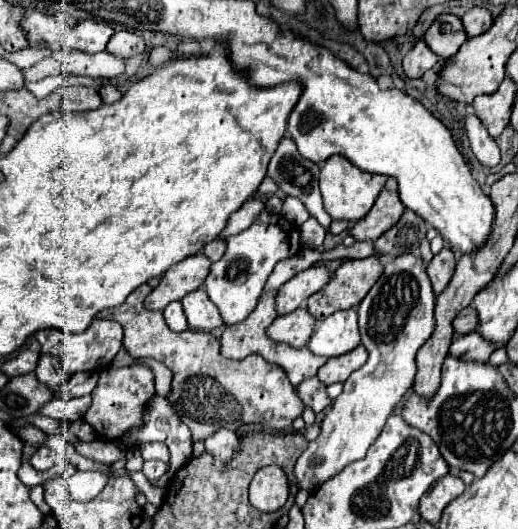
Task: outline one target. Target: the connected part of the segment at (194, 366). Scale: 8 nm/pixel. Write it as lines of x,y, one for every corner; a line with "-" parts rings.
140,285
120,307
104,309
96,317
112,321
116,319
122,325
124,347
134,359
152,357
174,373
172,393
168,399
180,413
182,421
190,427
194,441
210,437
220,427
236,431
240,425
248,423
260,423
264,427
282,431
302,415
304,403
278,365
268,363
260,355
250,355
244,361
224,359
220,355
218,339
206,331
170,331
162,311
144,309
144,299
150,291
150,285

